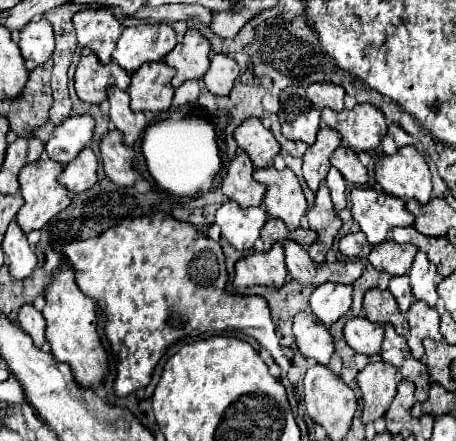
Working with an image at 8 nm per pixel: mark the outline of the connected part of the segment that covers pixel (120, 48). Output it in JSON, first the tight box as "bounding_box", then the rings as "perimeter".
{"bounding_box":[112,24,176,74],"perimeter":[[[138,24],[122,30],[112,52],[112,60],[132,74],[144,62],[162,60],[168,52],[172,52],[176,42],[176,32],[168,24]]]}

